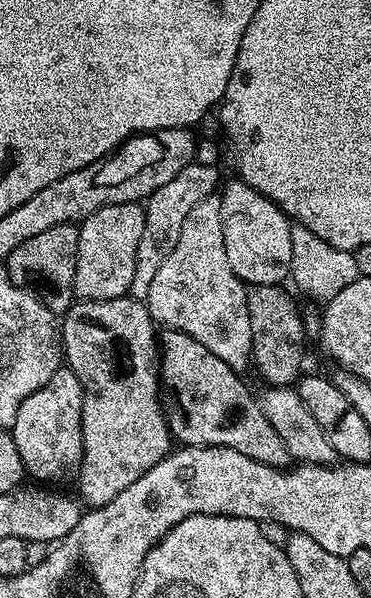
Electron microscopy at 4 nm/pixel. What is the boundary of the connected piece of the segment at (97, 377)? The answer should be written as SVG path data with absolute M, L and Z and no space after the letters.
M132 298L78 300L60 322L60 341L65 365L80 380L82 389L82 467L78 469L77 493L87 507L103 506L128 484L140 480L152 464L160 464L172 449L170 426L166 423L164 402L160 397L160 338L145 301Z

